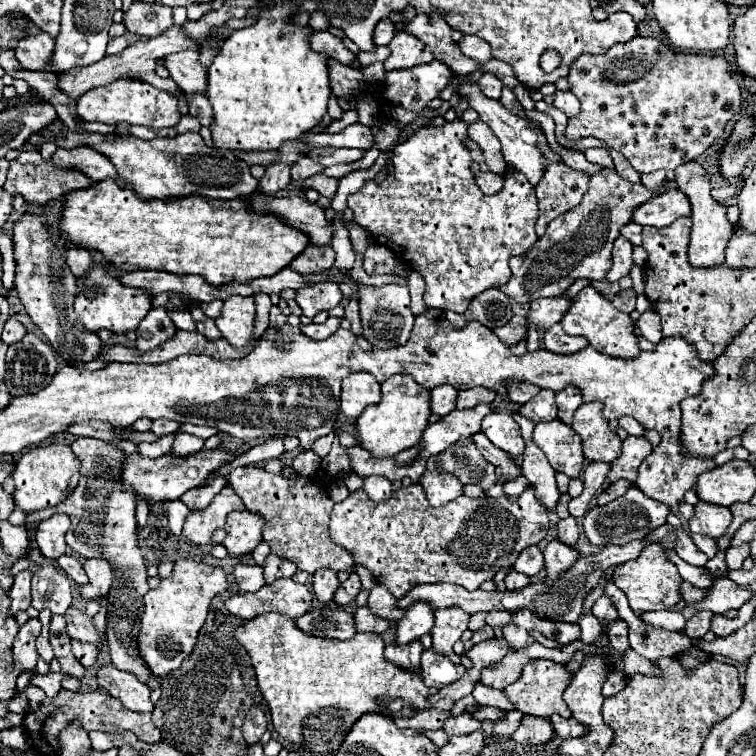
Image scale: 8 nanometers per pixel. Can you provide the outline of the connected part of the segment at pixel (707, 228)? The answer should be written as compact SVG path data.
M687 162L681 168L675 170L675 182L677 188L689 198L691 206L693 206L693 228L691 228L691 244L689 244L689 262L695 268L709 268L709 266L717 266L723 264L725 260L725 248L729 242L729 236L733 236L735 226L729 224L729 220L725 218L727 208L719 202L715 202L709 194L711 184L709 184L709 176L705 172L705 168L697 162Z

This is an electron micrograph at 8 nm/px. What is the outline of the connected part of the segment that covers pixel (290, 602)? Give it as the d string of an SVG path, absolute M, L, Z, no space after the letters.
M279 578L253 594L239 592L225 600L225 608L241 620L251 620L265 612L279 612L295 620L309 612L311 604L313 594L307 590L307 586L297 584L291 578Z

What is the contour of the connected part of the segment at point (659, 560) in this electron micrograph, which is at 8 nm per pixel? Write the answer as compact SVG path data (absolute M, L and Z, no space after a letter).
M649 544L643 548L643 552L639 554L637 560L619 564L613 572L613 582L617 584L617 588L621 588L625 592L631 610L639 616L647 610L659 610L657 606L677 604L681 600L679 586L683 580L677 572L677 566L665 558L665 550L659 544Z

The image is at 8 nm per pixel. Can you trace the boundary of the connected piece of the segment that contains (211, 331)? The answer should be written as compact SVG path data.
M205 318L205 320L197 322L197 332L201 332L209 340L217 340L221 336L219 328L215 326L215 320L211 320L211 318Z

